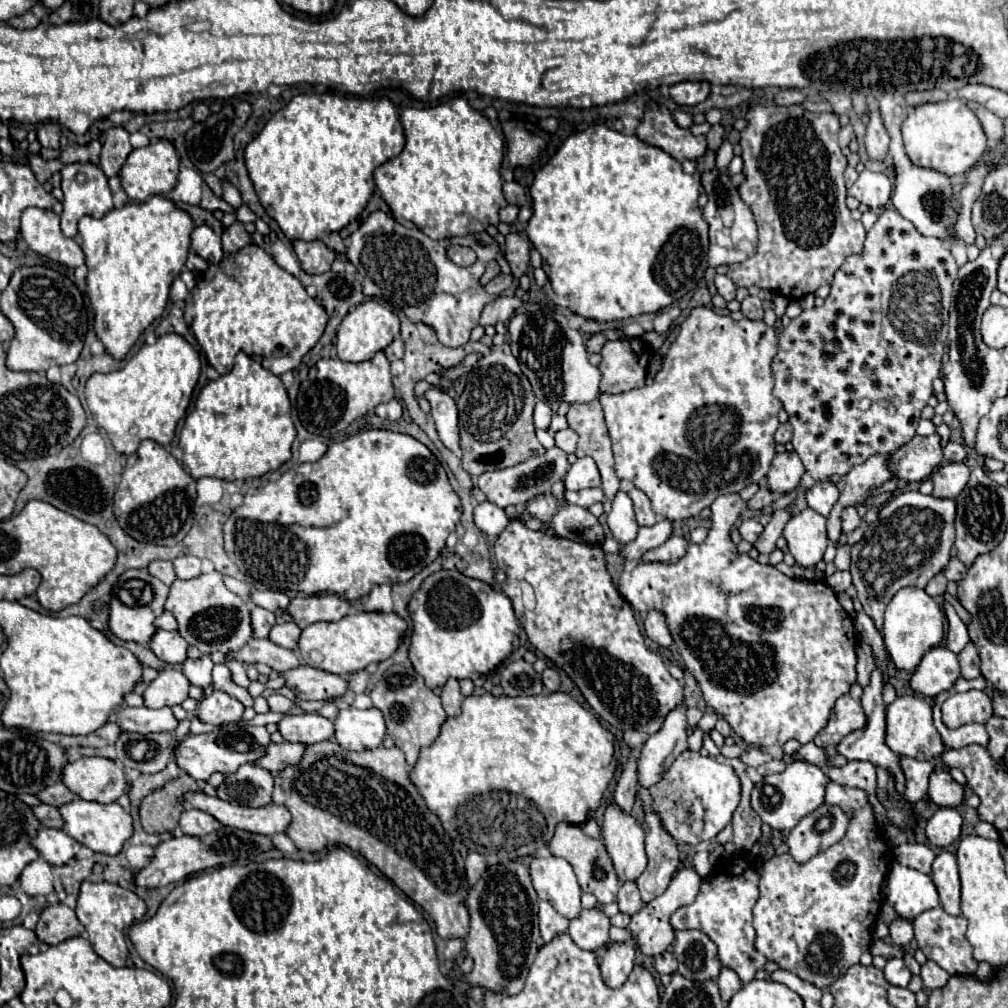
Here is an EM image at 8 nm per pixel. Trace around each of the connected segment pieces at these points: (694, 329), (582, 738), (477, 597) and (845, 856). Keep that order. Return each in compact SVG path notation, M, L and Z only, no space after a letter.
M695 307L691 311L691 315L681 323L681 331L679 331L677 339L671 343L671 347L669 347L669 351L663 359L663 367L655 375L653 385L631 389L627 393L619 393L619 395L601 395L607 429L609 429L611 441L613 441L617 477L625 479L625 481L633 483L637 489L641 489L651 499L653 511L659 517L665 517L665 519L671 519L671 521L683 521L683 519L697 517L699 511L709 507L719 495L739 493L743 487L747 487L751 483L759 483L761 479L767 477L767 471L771 469L771 461L775 457L775 439L773 439L773 435L779 427L777 413L783 407L783 403L779 403L779 399L775 401L775 395L773 395L771 359L775 357L775 353L777 353L777 333L775 333L773 327L765 325L763 321L751 321L751 319L735 321L731 317L717 315L709 307Z
M485 693L481 697L471 695L463 701L463 711L459 717L447 717L441 725L441 733L429 747L421 747L419 757L409 773L411 783L415 783L419 795L425 799L427 809L435 815L439 815L439 821L443 823L443 829L453 841L461 841L469 851L481 853L489 859L515 859L521 855L535 855L543 845L549 843L553 837L555 825L561 821L581 825L587 821L587 811L595 811L603 799L603 791L607 789L609 781L613 779L613 773L619 765L619 759L615 755L615 737L611 731L607 731L593 713L583 709L571 695L567 693L549 693L549 695L531 695L531 697L493 697L491 693Z
M449 569L429 575L411 597L407 611L413 621L409 661L429 689L443 687L449 677L461 681L495 671L511 655L513 637L519 631L511 599L505 593Z
M829 781L825 803L841 807L841 811L849 817L847 835L827 851L809 859L805 865L797 865L787 853L771 857L771 861L763 865L759 883L761 895L753 909L753 927L757 931L755 947L769 961L779 963L783 969L793 971L801 979L811 981L821 989L827 989L847 967L859 963L861 955L869 949L875 919L881 907L881 885L889 871L889 845L875 825L873 805L867 801L867 793L863 789L849 789Z

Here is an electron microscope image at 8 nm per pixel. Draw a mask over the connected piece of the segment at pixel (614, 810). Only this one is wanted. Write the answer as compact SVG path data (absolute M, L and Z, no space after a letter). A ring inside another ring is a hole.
M611 801L603 813L601 833L619 881L635 881L647 867L643 827Z

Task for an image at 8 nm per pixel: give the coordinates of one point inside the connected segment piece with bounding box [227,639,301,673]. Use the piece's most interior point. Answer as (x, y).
(259, 650)

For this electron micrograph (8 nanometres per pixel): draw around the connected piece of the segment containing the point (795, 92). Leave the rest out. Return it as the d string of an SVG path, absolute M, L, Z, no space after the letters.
M781 89L777 95L775 95L775 103L777 105L797 105L801 101L805 101L805 93L799 91L799 89Z

